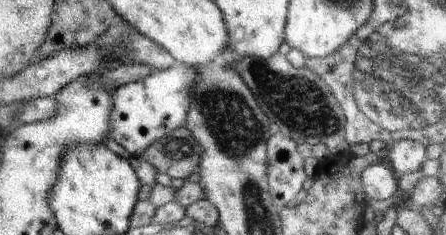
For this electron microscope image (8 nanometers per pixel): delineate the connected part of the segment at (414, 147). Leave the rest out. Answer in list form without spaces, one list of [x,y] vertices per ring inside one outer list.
[[[397,140],[386,146],[387,160],[399,174],[411,174],[422,168],[427,159],[426,145],[414,140]]]

